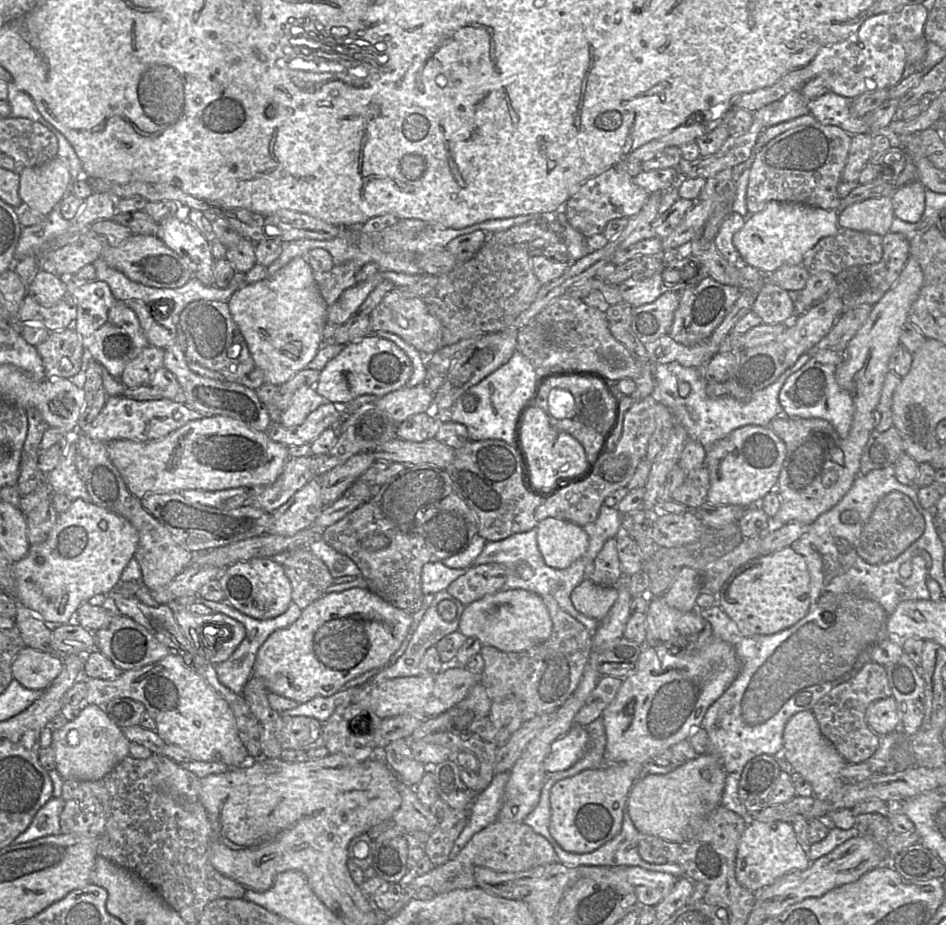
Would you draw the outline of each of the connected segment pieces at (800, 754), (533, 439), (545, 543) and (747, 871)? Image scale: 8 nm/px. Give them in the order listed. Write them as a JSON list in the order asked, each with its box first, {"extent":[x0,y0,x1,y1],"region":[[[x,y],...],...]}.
[{"extent":[781,710,847,799],"region":[[[811,710],[797,712],[787,721],[783,731],[781,754],[792,765],[793,770],[811,784],[816,798],[826,799],[841,784],[839,773],[847,761],[822,734]]]},{"extent":[519,406,588,491],"region":[[[537,406],[530,408],[523,417],[519,444],[528,462],[529,484],[538,491],[549,491],[557,481],[577,477],[588,464],[580,442],[572,435],[554,428],[547,414]]]},{"extent":[537,518,589,569],"region":[[[546,518],[538,523],[537,528],[538,549],[551,568],[566,569],[588,550],[589,536],[577,524]]]},{"extent":[735,819,810,893],"region":[[[749,819],[740,837],[736,855],[735,873],[740,885],[758,893],[788,874],[805,871],[810,864],[806,849],[799,844],[791,823]]]}]

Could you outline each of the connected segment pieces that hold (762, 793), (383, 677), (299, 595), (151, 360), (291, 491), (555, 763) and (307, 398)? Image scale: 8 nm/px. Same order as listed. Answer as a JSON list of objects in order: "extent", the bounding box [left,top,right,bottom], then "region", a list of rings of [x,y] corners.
[{"extent":[738,754,781,816],"region":[[[761,754],[750,759],[744,766],[738,782],[738,798],[750,816],[768,804],[781,768],[776,757]]]},{"extent":[369,591,465,683],"region":[[[447,591],[436,593],[431,605],[425,611],[419,623],[413,627],[405,652],[395,664],[380,671],[369,680],[369,683],[381,683],[394,678],[419,676],[419,664],[426,651],[435,646],[445,636],[459,631],[459,622],[465,607]]]},{"extent":[281,547,334,610],"region":[[[308,547],[294,548],[284,552],[288,552],[288,556],[281,565],[291,583],[292,602],[303,610],[325,594],[326,589],[333,584],[334,578],[331,576],[327,566],[315,557]]]},{"extent":[119,345,164,388],"region":[[[147,345],[133,360],[125,366],[119,380],[127,388],[148,386],[151,377],[164,366],[164,349]]]},{"extent":[247,456,317,513],"region":[[[314,456],[289,458],[272,484],[249,488],[247,505],[268,513],[282,506],[305,484],[317,477],[314,473]]]},{"extent":[544,725,590,775],"region":[[[573,725],[561,738],[551,745],[551,751],[544,760],[546,775],[571,768],[587,752],[590,738],[586,727]]]},{"extent":[280,386,327,428],"region":[[[302,386],[295,391],[293,397],[282,412],[280,424],[285,428],[296,427],[303,423],[307,416],[327,401],[318,394],[314,386]]]}]

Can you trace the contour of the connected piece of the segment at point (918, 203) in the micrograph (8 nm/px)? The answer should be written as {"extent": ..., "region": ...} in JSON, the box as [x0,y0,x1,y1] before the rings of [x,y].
{"extent":[891,180,925,223],"region":[[[918,180],[896,188],[891,195],[894,216],[910,223],[919,221],[925,210],[925,192]]]}

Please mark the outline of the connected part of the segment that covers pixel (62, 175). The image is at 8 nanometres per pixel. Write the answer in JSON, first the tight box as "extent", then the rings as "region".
{"extent":[19,156,70,216],"region":[[[57,156],[41,166],[23,168],[19,175],[22,205],[42,216],[62,201],[70,182],[70,172]]]}

